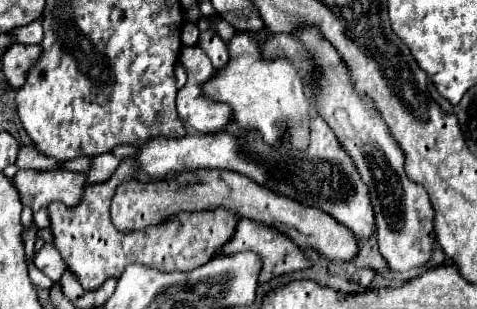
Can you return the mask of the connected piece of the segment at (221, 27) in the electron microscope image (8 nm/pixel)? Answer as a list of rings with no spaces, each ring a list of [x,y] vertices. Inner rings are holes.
[[[216,19],[214,29],[216,29],[216,33],[218,33],[224,41],[230,41],[230,39],[234,37],[234,33],[236,33],[236,29],[234,29],[230,23],[226,23],[224,19]]]

